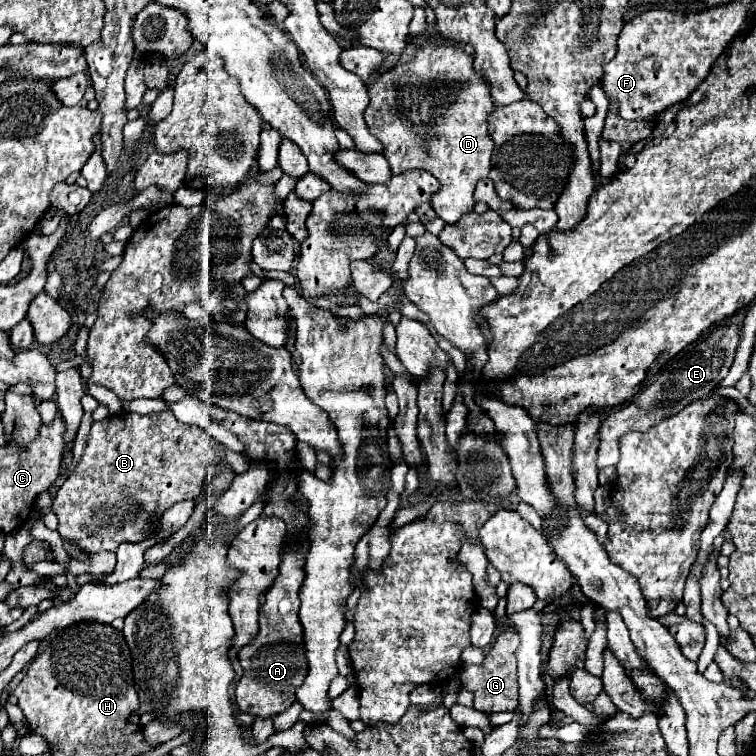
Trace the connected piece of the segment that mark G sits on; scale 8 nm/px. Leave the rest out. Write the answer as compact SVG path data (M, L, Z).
M513 628L501 632L493 646L487 650L485 660L489 660L485 666L465 666L459 674L461 684L465 688L471 688L475 692L475 708L485 712L485 714L493 714L493 712L513 712L517 706L517 658L515 658L515 650L519 646L519 636Z

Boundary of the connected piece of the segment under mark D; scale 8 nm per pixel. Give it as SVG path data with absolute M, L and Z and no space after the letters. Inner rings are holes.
M431 42L419 44L419 46L421 46L421 50L417 50L417 54L413 56L413 60L391 68L375 84L367 86L369 88L371 102L369 102L367 110L365 110L365 122L367 122L369 130L375 134L375 138L379 138L385 144L385 158L387 158L387 162L391 166L391 172L393 174L401 174L405 170L425 170L425 172L431 172L437 178L439 190L435 194L431 194L431 206L433 206L433 210L437 212L439 218L443 218L447 224L455 224L463 214L473 212L473 204L475 204L473 202L473 192L475 192L475 186L477 186L477 182L481 178L487 178L489 176L493 140L491 140L489 130L487 130L487 116L493 112L495 104L489 98L489 86L485 86L485 82L481 82L481 78L477 78L477 72L473 70L473 56L471 54L467 54L463 48L457 48L457 46L439 46L439 44L431 44Z

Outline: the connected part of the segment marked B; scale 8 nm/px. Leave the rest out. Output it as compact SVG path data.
M171 410L153 414L121 412L107 418L109 420L91 424L85 452L77 466L69 472L51 506L59 518L57 532L61 538L73 542L89 556L105 550L117 552L117 546L123 542L135 544L145 540L151 532L151 518L161 518L173 504L193 500L203 492L217 466L223 462L227 450L207 430L179 422Z

